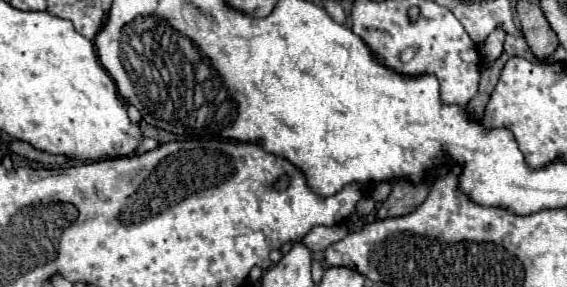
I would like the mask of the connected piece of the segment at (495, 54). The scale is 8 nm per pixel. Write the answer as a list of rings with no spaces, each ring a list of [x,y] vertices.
[[[496,28],[496,30],[486,38],[486,46],[484,46],[484,50],[482,50],[482,60],[484,60],[486,64],[490,64],[490,62],[494,62],[494,60],[500,58],[504,36],[506,36],[506,32],[500,30],[500,28]]]

